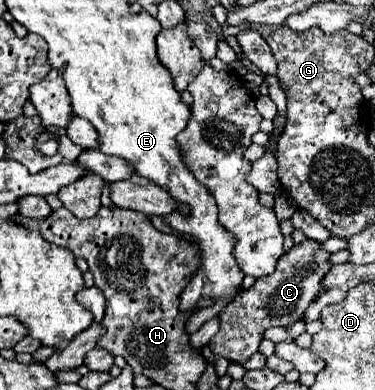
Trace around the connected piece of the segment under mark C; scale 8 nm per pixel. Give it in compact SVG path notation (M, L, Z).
M303 240L295 244L287 254L277 262L273 274L257 278L249 290L241 290L221 312L219 312L219 332L211 338L209 348L213 354L225 356L231 362L247 362L259 348L263 332L271 326L291 326L303 320L303 312L323 290L323 278L331 270L329 262L331 252L321 248L317 240Z

